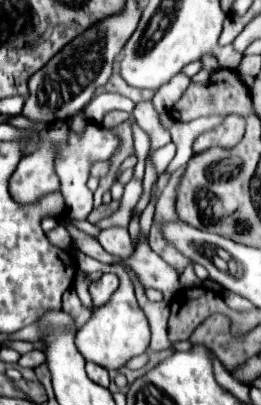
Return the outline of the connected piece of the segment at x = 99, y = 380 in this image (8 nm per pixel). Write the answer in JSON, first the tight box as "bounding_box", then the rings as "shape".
{"bounding_box":[86,362,110,388],"shape":[[[86,362],[86,374],[88,374],[88,378],[94,380],[96,384],[102,384],[104,388],[108,388],[110,378],[108,378],[108,370],[106,370],[106,368],[102,368],[102,366],[94,364],[94,362]]]}

